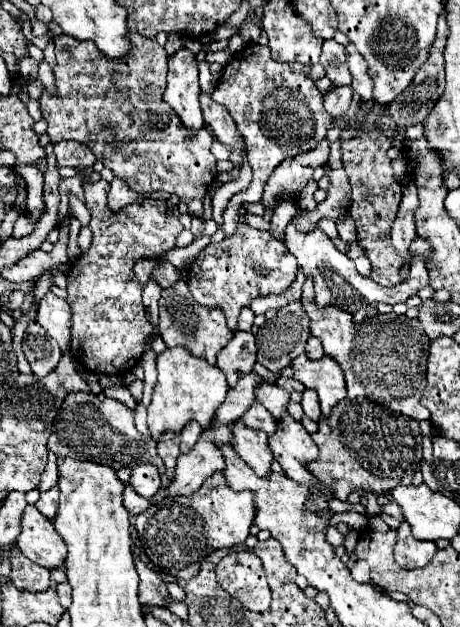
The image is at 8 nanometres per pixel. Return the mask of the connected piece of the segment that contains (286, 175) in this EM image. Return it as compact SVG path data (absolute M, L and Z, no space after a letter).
M324 138L324 142L316 146L316 150L308 150L308 154L298 154L296 158L286 158L272 172L272 176L264 186L264 198L262 198L264 206L272 210L282 190L288 190L290 196L294 198L296 192L308 184L314 170L318 166L328 164L328 154L330 154L330 142L328 138Z

